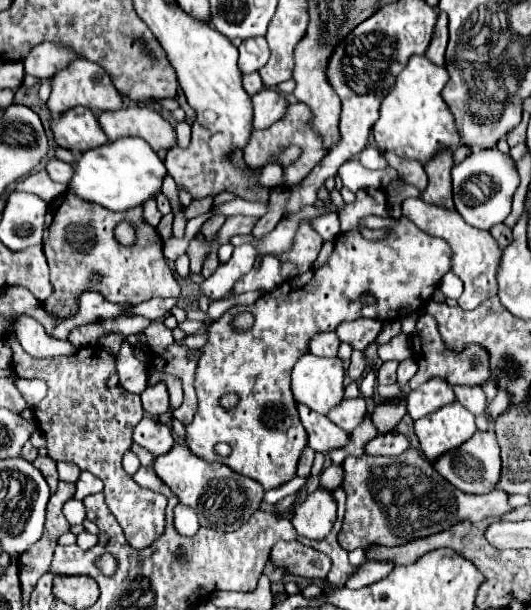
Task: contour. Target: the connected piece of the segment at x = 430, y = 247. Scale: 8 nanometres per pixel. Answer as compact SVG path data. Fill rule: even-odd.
M366 216L360 220L360 228L392 228L392 234L386 240L366 240L362 238L360 230L344 232L336 238L334 242L334 252L330 260L322 268L308 270L292 280L282 282L272 292L266 292L254 306L232 306L226 310L216 322L210 324L208 328L208 340L200 348L200 358L198 358L198 368L196 368L196 394L198 394L198 412L194 416L194 422L186 426L188 436L186 444L190 450L204 460L214 460L222 462L234 472L250 476L252 480L258 480L264 490L278 488L292 480L296 476L296 466L300 460L300 454L306 446L306 430L298 418L298 402L292 396L290 388L290 372L294 364L298 362L300 356L308 354L308 344L310 340L320 334L320 332L334 332L340 322L356 320L360 316L370 316L370 318L380 318L382 322L394 320L394 318L404 318L412 312L420 312L430 300L434 290L438 288L442 276L450 272L452 266L452 248L440 240L432 238L430 234L422 232L414 222L410 222L406 216L400 218L380 218L380 216ZM370 294L376 298L376 304L362 304L362 296ZM240 312L252 312L256 322L254 328L238 334L232 330L230 322L236 314ZM224 392L234 392L238 396L238 404L230 410L220 406L220 398ZM218 442L230 444L232 452L230 456L218 456L214 452L214 446Z

